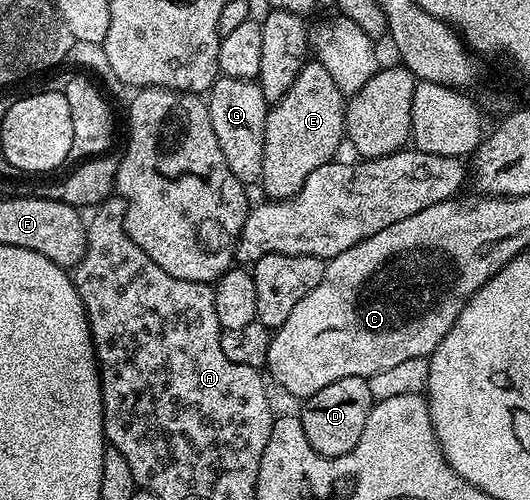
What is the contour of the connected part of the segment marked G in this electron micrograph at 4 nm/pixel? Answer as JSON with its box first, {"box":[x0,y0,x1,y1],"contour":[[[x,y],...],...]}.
{"box":[206,75,269,186],"contour":[[[223,75],[217,76],[206,94],[206,100],[210,111],[210,124],[214,127],[214,135],[218,137],[218,147],[222,147],[222,155],[226,155],[230,171],[234,171],[236,178],[243,181],[245,186],[255,186],[262,175],[262,147],[269,101],[262,95],[256,81]]]}

